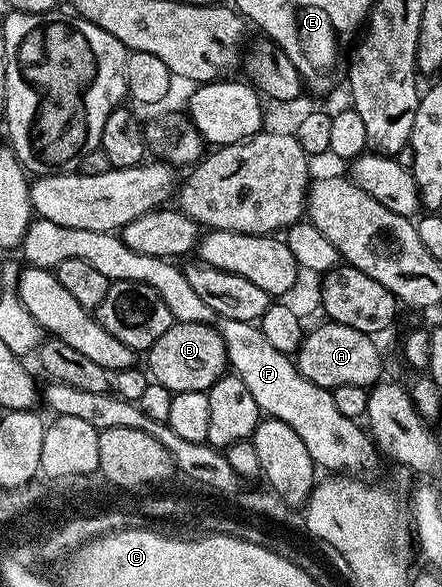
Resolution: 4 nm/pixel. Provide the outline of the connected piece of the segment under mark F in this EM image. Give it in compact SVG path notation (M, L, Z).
M33 219L30 222L19 249L20 252L25 252L26 262L29 265L38 265L44 269L56 270L57 265L64 263L66 259L84 259L86 263L91 263L91 267L107 275L111 283L115 281L147 283L147 287L159 291L163 303L167 303L171 311L174 322L203 323L204 325L213 325L215 322L215 327L221 332L221 338L225 344L225 359L228 368L239 379L243 379L247 391L251 391L255 403L259 403L265 417L274 417L287 423L287 427L291 427L291 431L295 431L295 435L303 439L303 443L307 446L307 455L311 455L314 466L321 468L322 465L323 468L329 469L325 471L332 471L337 475L365 475L361 473L369 473L376 467L379 450L372 436L362 426L361 430L357 426L360 424L354 418L343 415L337 410L332 392L311 383L311 379L303 376L297 370L294 358L290 354L275 351L275 346L267 340L267 335L263 335L260 324L218 317L203 299L199 299L198 292L191 287L191 284L187 283L180 264L174 263L170 258L159 257L156 252L151 255L139 255L139 251L131 251L131 247L127 247L127 243L116 232L83 231L83 227L63 227L59 223L40 219Z

